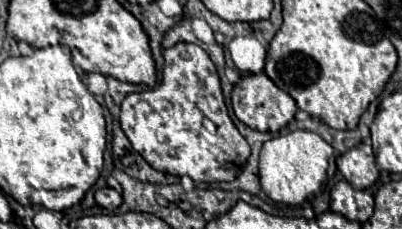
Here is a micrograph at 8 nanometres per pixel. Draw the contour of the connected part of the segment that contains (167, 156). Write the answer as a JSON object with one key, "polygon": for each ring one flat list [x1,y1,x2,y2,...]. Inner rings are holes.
{"polygon":[[179,41,169,49,163,49,163,79,159,87,147,89,141,93,129,93,121,103,121,129,131,141,133,149,147,159,151,167,157,171,169,173,169,175,189,175,195,183,213,183,213,181,233,181,241,169,245,167,249,159,249,143,243,139,243,135,237,131,235,123,231,121,223,93,221,93,221,81,217,75,217,67,207,55,205,49,201,49,195,43],[203,119,211,119,217,127,217,133,209,133,203,127]]}

